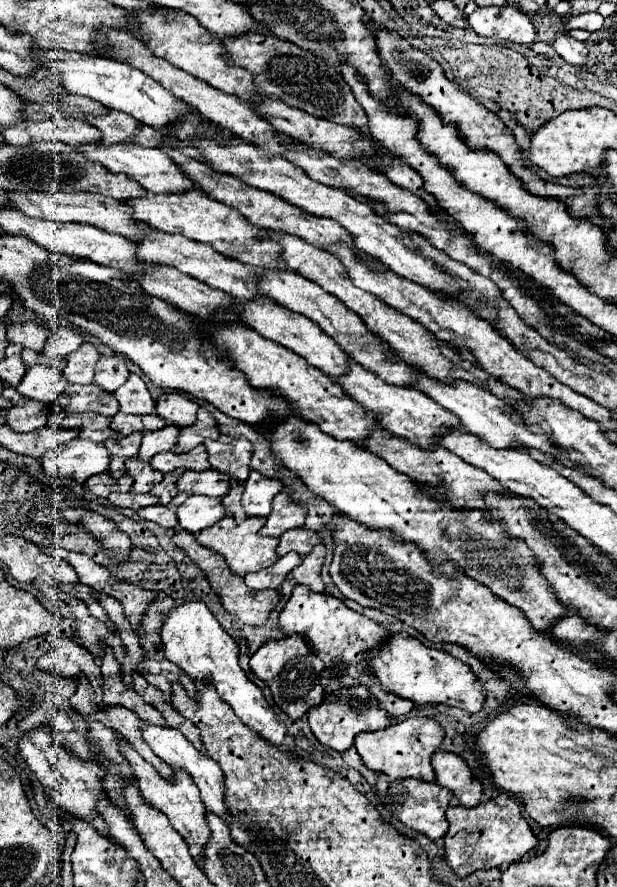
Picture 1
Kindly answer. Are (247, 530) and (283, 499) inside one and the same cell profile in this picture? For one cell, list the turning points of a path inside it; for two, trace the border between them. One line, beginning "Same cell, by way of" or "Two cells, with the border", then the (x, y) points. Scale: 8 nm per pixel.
Two cells, with the border (266, 518), (265, 525), (260, 529), (259, 534), (262, 537), (279, 538)

